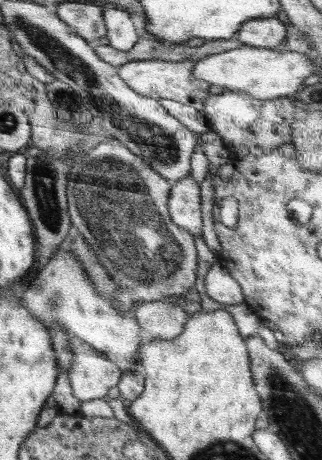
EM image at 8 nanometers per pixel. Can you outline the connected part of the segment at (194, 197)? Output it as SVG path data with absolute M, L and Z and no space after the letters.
M192 176L183 177L183 180L173 184L168 199L172 222L193 237L201 237L203 229L199 189Z

